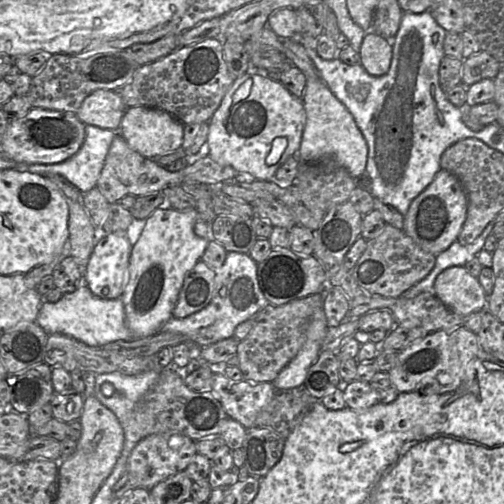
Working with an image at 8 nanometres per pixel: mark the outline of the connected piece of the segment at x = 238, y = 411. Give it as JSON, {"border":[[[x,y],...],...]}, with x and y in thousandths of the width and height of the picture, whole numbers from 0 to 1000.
{"border":[[[431,730],[423,748],[421,776],[452,827],[488,851],[506,847],[510,825],[550,778],[536,758],[462,756]]]}

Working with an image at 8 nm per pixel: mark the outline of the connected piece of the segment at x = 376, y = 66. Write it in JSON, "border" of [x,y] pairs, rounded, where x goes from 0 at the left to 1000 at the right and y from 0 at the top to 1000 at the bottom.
{"border":[[[730,62],[712,99],[714,127],[734,149],[758,151],[774,135],[778,97],[778,79]]]}

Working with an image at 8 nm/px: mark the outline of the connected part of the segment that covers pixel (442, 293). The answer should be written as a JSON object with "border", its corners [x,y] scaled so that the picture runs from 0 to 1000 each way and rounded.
{"border":[[[899,528],[877,538],[863,556],[859,579],[885,609],[913,627],[966,617],[968,587],[948,552],[937,548],[921,528]]]}

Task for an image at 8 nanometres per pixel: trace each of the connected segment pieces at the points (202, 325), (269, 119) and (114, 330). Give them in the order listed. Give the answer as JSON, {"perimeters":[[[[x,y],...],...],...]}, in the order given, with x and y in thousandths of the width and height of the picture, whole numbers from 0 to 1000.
{"perimeters":[[[[450,500],[442,526],[429,538],[419,599],[407,611],[367,631],[337,631],[313,659],[357,661],[391,688],[407,688],[460,669],[472,643],[502,629],[532,603],[514,569],[510,532],[512,524],[494,502]]],[[[488,143],[464,157],[435,212],[415,238],[413,308],[431,323],[462,331],[472,343],[496,343],[512,357],[544,359],[550,335],[575,312],[587,310],[607,244],[599,194],[579,188],[556,161]]],[[[173,567],[153,569],[149,577],[125,583],[109,601],[85,597],[71,637],[93,663],[135,665],[185,688],[268,673],[250,645],[242,593],[196,591]]]]}

